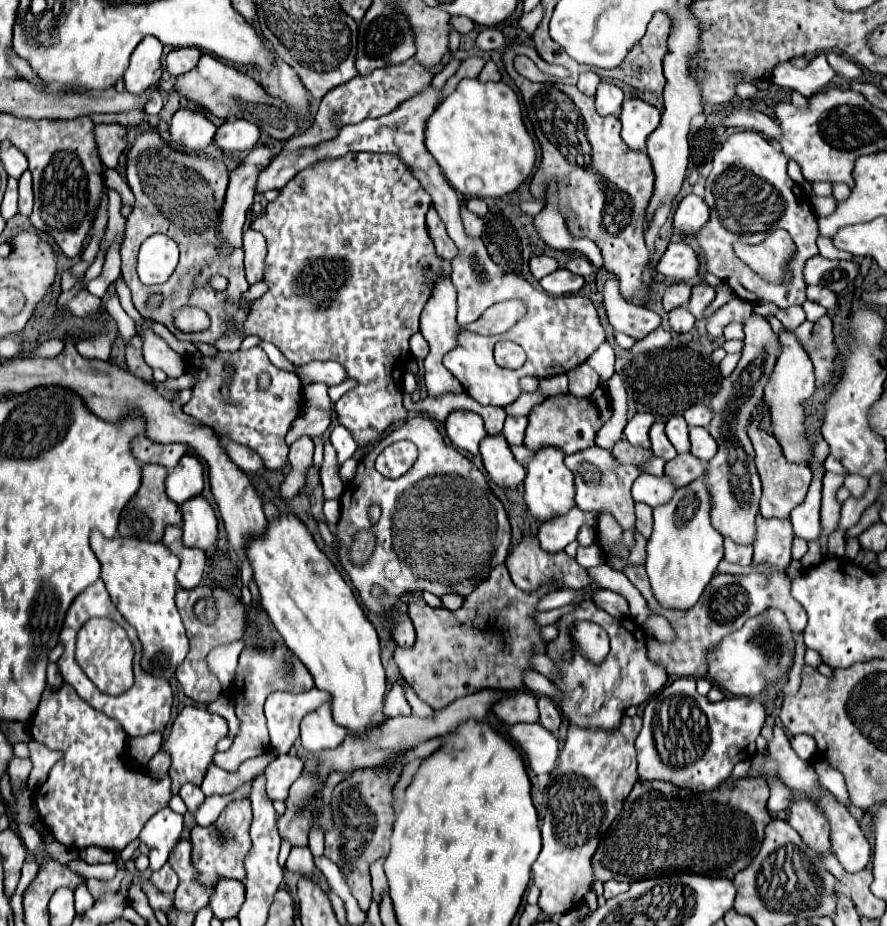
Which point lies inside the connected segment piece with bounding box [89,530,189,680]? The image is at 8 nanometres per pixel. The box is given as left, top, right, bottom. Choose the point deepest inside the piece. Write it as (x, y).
(140, 577)

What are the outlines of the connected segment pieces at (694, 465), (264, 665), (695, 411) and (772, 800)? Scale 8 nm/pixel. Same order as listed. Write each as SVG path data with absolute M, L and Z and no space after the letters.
M687 452L687 454L679 454L673 460L669 460L665 464L665 472L681 488L681 486L687 486L689 482L693 482L695 478L699 478L701 474L705 474L705 468L703 468L701 460L697 460L693 454Z
M275 642L273 648L245 648L239 656L239 666L235 672L235 690L237 690L235 710L241 720L241 732L233 740L233 746L227 752L219 752L213 756L215 764L219 768L225 768L227 772L235 772L245 760L265 754L269 750L269 734L263 714L263 704L267 696L275 690L299 694L305 692L305 688L311 690L313 686L315 686L313 676L303 666L303 662L285 646L285 642Z
M703 404L693 406L693 408L689 408L689 410L685 412L685 420L687 420L689 426L707 426L707 424L711 422L711 418L713 418L711 408L707 408L707 406L703 406Z
M767 780L769 788L771 788L771 796L769 796L769 802L767 802L767 808L771 812L771 816L775 816L779 810L787 810L789 808L789 794L791 792L783 782L777 782L777 780Z

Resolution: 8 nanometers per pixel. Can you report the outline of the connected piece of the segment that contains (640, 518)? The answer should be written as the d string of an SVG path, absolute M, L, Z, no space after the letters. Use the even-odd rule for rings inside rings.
M635 504L635 512L637 512L637 530L647 538L651 536L653 530L653 516L651 516L651 508L647 504Z

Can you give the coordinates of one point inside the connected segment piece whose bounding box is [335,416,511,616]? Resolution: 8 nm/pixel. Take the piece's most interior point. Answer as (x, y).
(441, 528)

